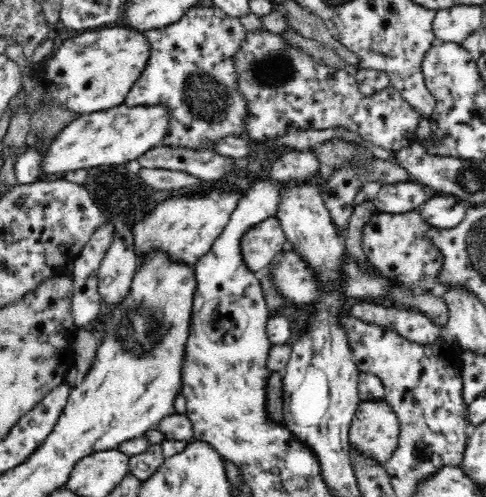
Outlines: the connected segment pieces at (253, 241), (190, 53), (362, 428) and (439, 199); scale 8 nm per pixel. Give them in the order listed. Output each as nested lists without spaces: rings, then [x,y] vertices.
[[[272,217],[253,226],[241,238],[241,253],[254,274],[267,269],[285,250],[287,240],[279,218]]]
[[[206,4],[190,8],[187,14],[184,14],[183,18],[180,18],[178,22],[174,22],[172,25],[146,32],[149,46],[152,46],[152,54],[140,78],[136,80],[130,92],[126,94],[124,104],[126,106],[154,106],[154,104],[165,104],[168,107],[170,111],[170,132],[168,132],[168,136],[164,137],[164,140],[161,142],[164,146],[185,146],[186,148],[202,150],[208,149],[208,142],[214,142],[214,140],[218,140],[218,138],[228,137],[229,135],[236,137],[245,136],[243,123],[246,121],[246,118],[248,118],[248,113],[246,113],[246,99],[236,91],[236,69],[233,60],[233,57],[239,52],[240,42],[244,40],[245,30],[245,27],[240,24],[239,18],[227,16],[222,9]]]
[[[360,402],[349,428],[351,448],[385,463],[398,446],[399,434],[399,418],[388,402]]]
[[[435,195],[419,206],[428,224],[439,229],[451,229],[464,220],[468,207],[454,195]]]

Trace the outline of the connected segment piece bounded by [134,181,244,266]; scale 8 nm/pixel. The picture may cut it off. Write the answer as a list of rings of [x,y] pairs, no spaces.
[[[217,181],[204,189],[189,191],[188,195],[180,194],[160,202],[134,226],[137,254],[163,250],[170,258],[196,266],[199,258],[208,254],[214,241],[222,234],[242,194],[244,192],[238,185],[227,186]]]

